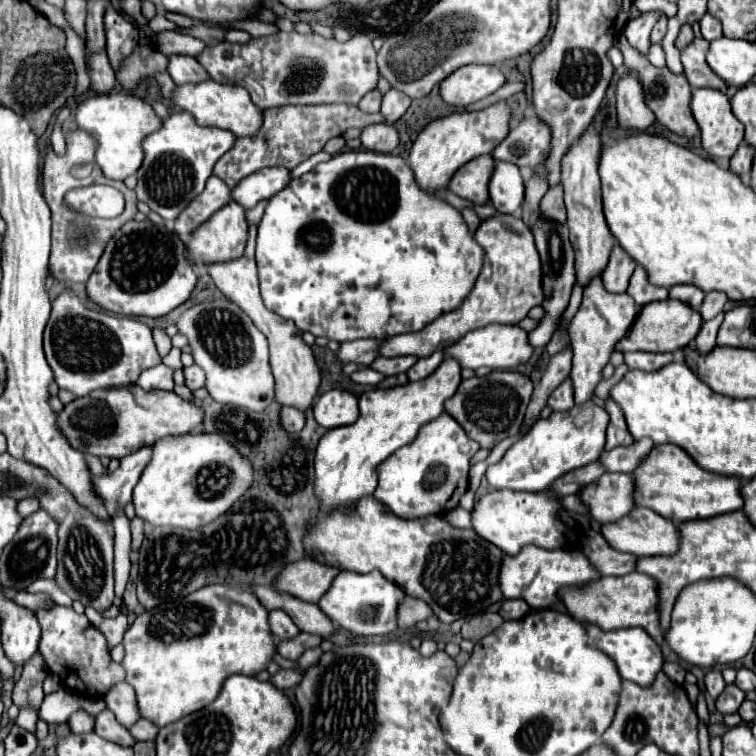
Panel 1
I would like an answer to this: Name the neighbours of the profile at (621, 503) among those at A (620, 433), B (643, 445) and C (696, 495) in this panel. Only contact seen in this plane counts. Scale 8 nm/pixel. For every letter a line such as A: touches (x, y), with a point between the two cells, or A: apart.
A: apart
B: touches (618, 471)
C: touches (632, 490)

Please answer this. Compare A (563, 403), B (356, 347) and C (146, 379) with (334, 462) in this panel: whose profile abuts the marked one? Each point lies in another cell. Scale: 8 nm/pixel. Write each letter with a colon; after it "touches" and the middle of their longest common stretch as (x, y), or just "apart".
A: apart
B: apart
C: apart

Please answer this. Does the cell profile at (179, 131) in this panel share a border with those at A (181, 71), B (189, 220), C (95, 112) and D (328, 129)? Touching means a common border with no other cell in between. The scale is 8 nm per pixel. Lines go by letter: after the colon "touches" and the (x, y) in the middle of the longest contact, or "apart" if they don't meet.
A: apart
B: touches (193, 199)
C: touches (143, 147)
D: touches (223, 155)

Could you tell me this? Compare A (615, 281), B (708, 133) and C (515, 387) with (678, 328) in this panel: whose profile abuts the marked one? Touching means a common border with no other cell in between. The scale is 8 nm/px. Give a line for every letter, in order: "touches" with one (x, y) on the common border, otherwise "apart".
A: apart
B: apart
C: apart

